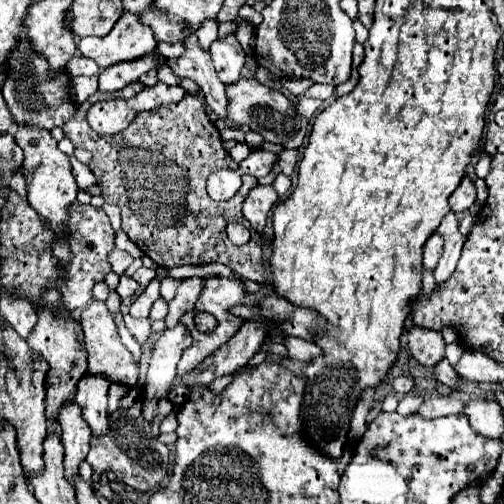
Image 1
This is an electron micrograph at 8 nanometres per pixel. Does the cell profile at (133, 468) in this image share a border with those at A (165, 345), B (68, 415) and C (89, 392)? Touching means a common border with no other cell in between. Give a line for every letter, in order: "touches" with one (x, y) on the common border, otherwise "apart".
A: touches (142, 414)
B: touches (89, 449)
C: touches (108, 432)

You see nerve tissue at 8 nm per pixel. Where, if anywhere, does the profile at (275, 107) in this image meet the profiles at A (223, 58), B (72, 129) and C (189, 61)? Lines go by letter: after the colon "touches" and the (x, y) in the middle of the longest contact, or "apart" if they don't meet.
A: touches (233, 83)
B: apart
C: touches (227, 108)

